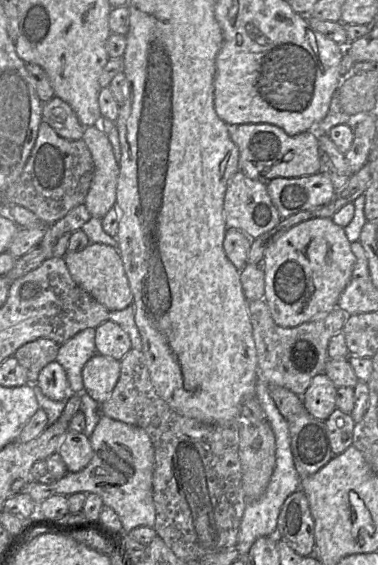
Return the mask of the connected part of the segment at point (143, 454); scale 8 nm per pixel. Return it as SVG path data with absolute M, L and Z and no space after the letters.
M101 415L90 437L90 443L93 456L82 471L68 472L53 484L42 484L31 480L23 488L23 492L37 504L54 495L68 497L75 493L95 493L101 497L104 506L110 507L117 513L122 523L121 532L128 533L136 527L154 528L156 515L152 482L155 451L146 431Z

